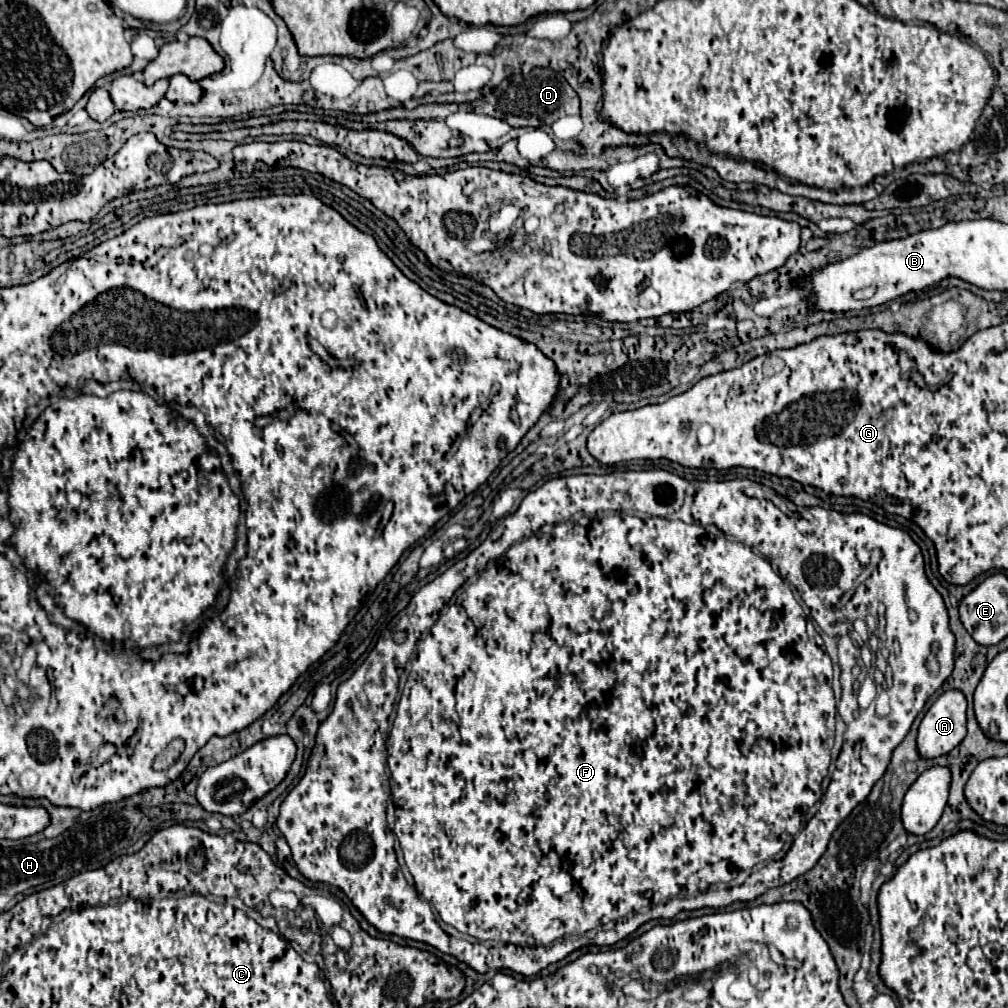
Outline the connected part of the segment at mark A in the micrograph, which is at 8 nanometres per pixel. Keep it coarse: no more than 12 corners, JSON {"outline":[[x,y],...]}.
{"outline":[[944,691],[918,729],[926,759],[948,755],[966,737],[962,691]]}

